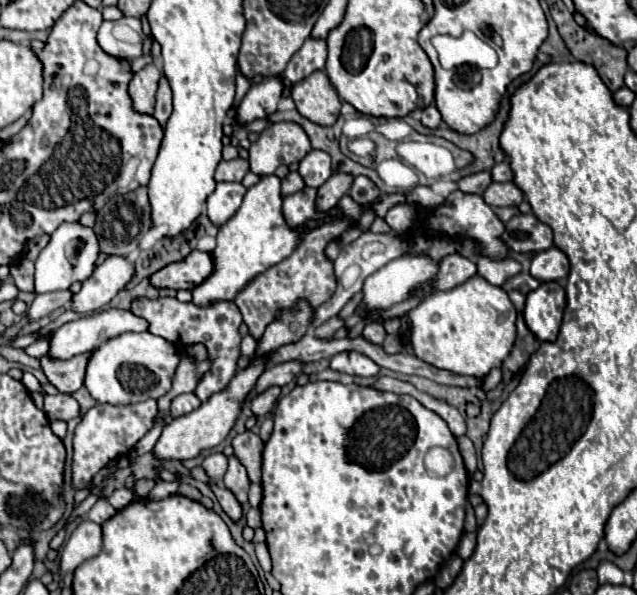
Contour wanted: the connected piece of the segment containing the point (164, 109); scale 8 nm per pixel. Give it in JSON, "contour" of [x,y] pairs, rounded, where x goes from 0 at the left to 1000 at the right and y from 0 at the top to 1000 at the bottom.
{"contour":[[[253,129],[250,136],[250,153],[246,153],[246,176],[243,176],[243,200],[250,203],[253,213],[259,213],[265,193],[272,187],[272,173],[268,173],[268,146],[262,139],[259,129]]]}

